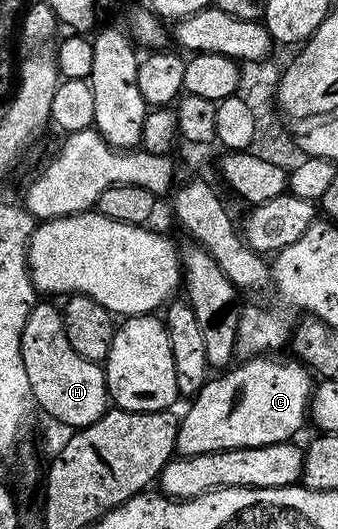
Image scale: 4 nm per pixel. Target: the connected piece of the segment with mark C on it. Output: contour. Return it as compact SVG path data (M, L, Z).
M259 354L216 375L219 376L216 380L215 377L208 379L207 384L188 403L191 405L187 413L182 413L175 443L180 457L230 448L286 444L296 439L295 435L302 430L303 423L306 425L309 420L313 376L294 359L283 361L271 358L270 355Z

